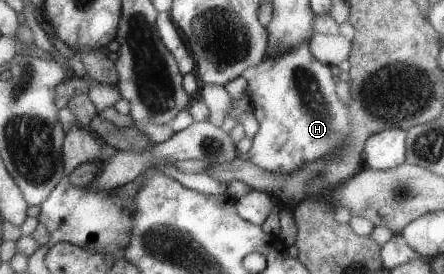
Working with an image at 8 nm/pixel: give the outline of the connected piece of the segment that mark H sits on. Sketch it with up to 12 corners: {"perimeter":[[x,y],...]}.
{"perimeter":[[308,41],[247,81],[249,162],[290,174],[343,148],[347,104]]}

